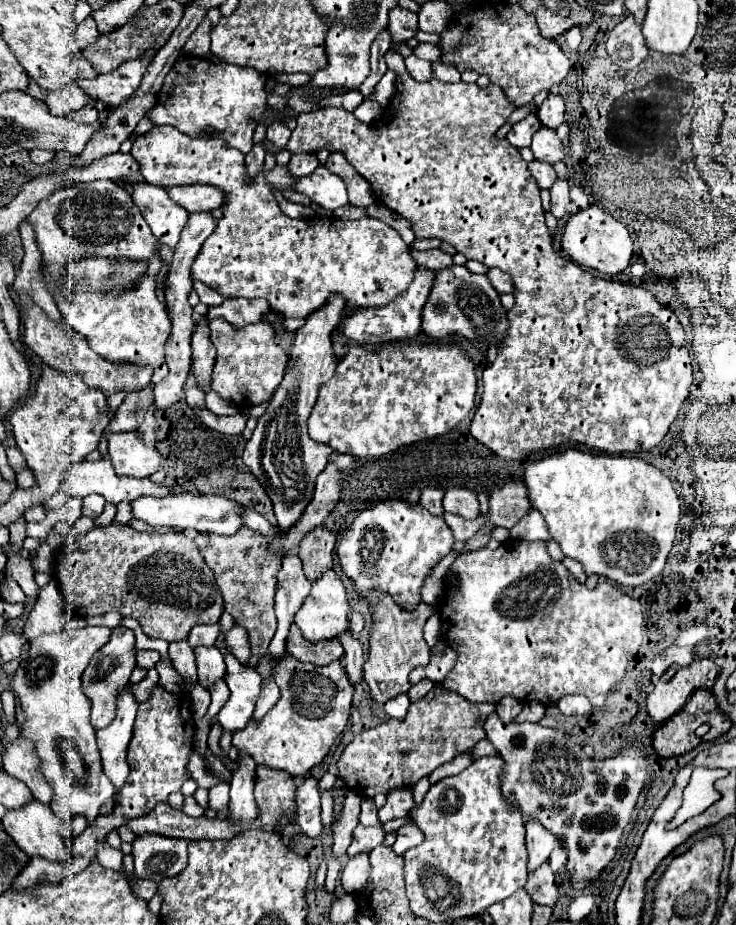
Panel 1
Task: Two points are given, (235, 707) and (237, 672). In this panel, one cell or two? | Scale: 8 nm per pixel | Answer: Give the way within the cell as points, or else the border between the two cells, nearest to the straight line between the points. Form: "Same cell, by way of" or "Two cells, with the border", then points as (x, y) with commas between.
Same cell, by way of (244, 690)

